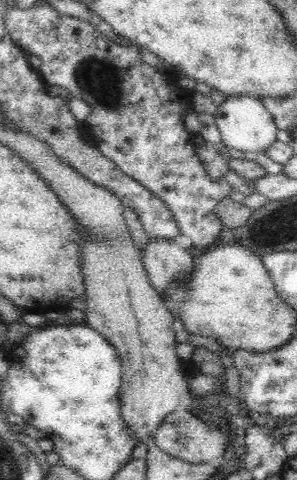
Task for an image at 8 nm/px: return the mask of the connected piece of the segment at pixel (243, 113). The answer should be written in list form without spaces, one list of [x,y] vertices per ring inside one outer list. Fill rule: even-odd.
[[[227,95],[221,104],[216,107],[214,114],[216,126],[222,135],[222,145],[233,148],[240,154],[251,151],[265,151],[277,133],[277,126],[273,116],[267,111],[259,98],[251,95]]]

